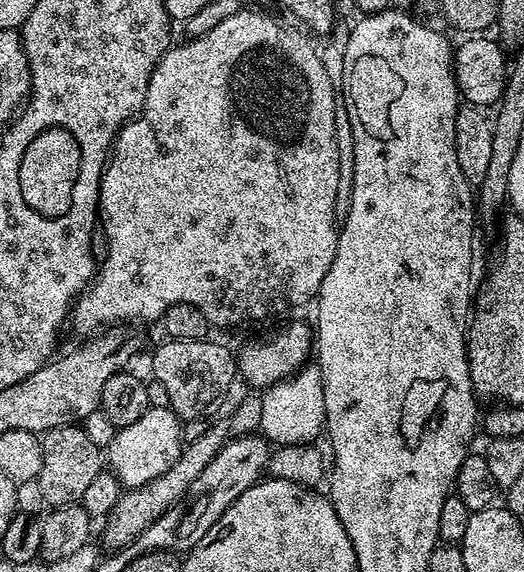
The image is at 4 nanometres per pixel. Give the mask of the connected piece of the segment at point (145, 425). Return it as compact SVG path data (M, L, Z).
M150 407L134 424L120 428L107 448L110 470L124 488L141 487L173 467L184 447L184 422L171 407Z

